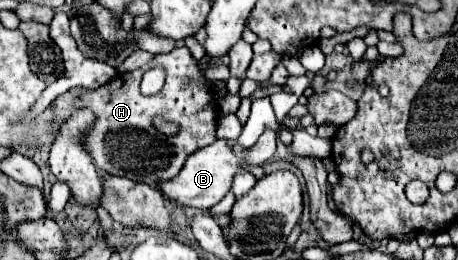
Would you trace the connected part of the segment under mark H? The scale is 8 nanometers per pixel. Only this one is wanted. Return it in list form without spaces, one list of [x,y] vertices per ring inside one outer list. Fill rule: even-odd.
[[[176,47],[170,53],[156,55],[144,67],[138,67],[128,73],[118,73],[104,87],[78,93],[76,89],[60,95],[54,103],[54,129],[60,129],[60,123],[70,117],[72,107],[88,107],[96,113],[98,121],[92,133],[86,137],[86,147],[92,153],[94,163],[100,171],[106,171],[116,177],[128,177],[132,181],[148,183],[160,187],[160,183],[174,179],[184,167],[188,155],[214,143],[216,127],[220,119],[216,95],[208,89],[204,71],[200,69],[196,57],[186,47]],[[162,65],[166,69],[166,83],[156,95],[142,95],[140,81],[148,69]],[[190,77],[188,85],[182,85],[182,79]],[[154,117],[164,117],[178,125],[178,133],[164,135],[154,127]]]

